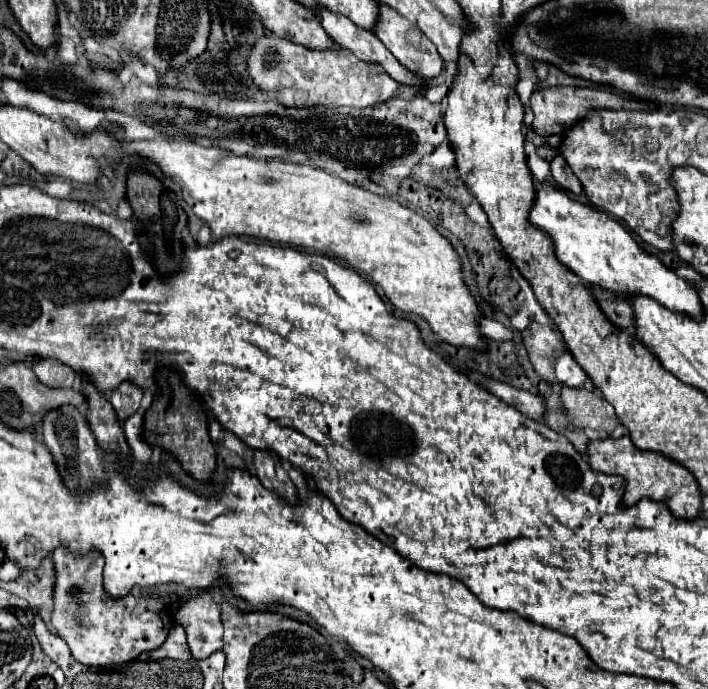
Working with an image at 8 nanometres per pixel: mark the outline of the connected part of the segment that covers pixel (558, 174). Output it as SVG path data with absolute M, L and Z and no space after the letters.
M556 156L552 162L550 162L550 172L552 172L552 178L556 180L556 184L566 190L568 194L574 194L574 196L580 196L582 194L582 186L580 186L580 180L574 176L574 172L570 170L570 166L564 162L562 156Z

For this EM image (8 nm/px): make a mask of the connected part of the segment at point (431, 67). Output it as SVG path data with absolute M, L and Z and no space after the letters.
M380 4L380 18L378 18L378 24L374 28L374 34L382 40L382 44L398 58L398 62L402 66L406 66L408 70L424 76L426 80L432 80L436 76L440 76L440 70L442 70L442 64L444 60L440 58L436 46L412 24L408 22L404 16L400 16L396 10L392 10L390 6L386 4Z

